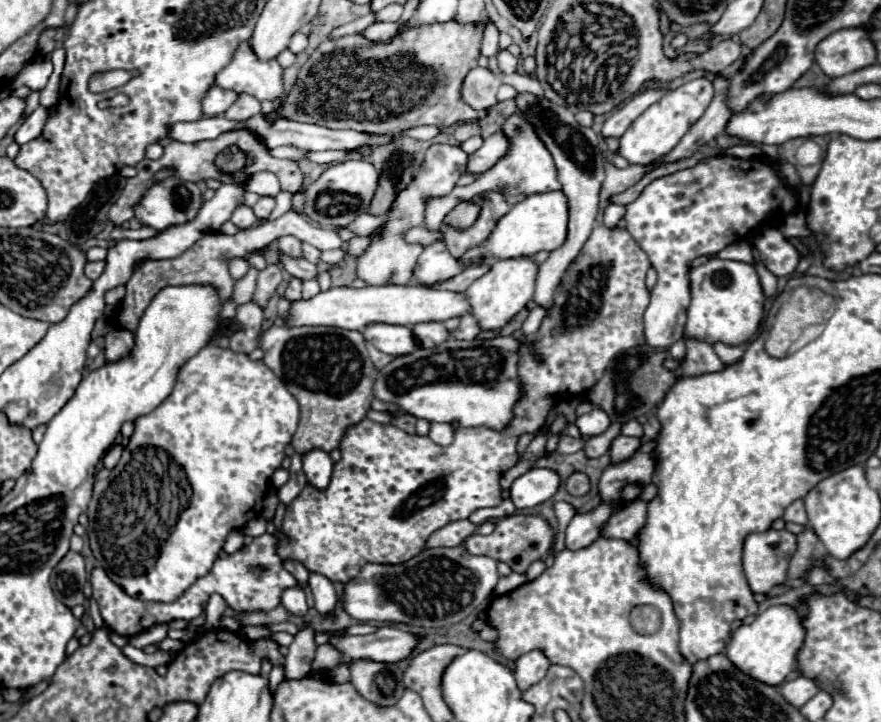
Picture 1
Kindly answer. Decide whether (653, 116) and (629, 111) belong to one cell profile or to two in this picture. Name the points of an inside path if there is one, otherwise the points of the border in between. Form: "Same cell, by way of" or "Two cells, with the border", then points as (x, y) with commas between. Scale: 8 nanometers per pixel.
Two cells, with the border (619, 138), (651, 104), (660, 100), (667, 90)

